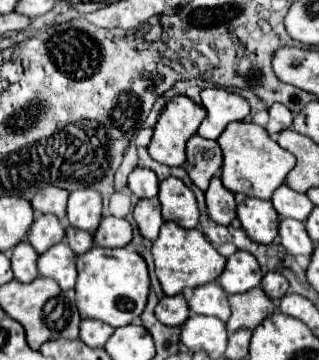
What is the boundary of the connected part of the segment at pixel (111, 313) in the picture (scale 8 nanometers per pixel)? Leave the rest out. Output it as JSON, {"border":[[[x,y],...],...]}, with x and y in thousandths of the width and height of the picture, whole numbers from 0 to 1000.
{"border":[[[288,686],[238,719],[245,775],[238,775],[238,847],[257,886],[307,886],[351,908],[382,908],[420,897],[458,853],[464,831],[464,742],[458,725],[395,692],[326,692]]]}

